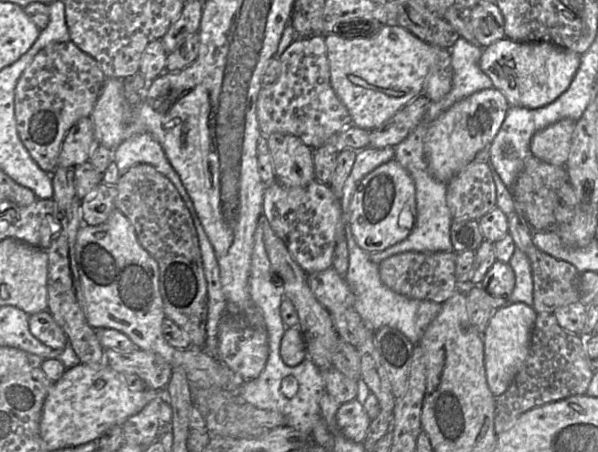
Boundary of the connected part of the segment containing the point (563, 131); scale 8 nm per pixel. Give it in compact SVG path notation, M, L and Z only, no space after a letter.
M566 118L536 132L530 141L533 156L551 165L564 166L575 125L576 121Z

